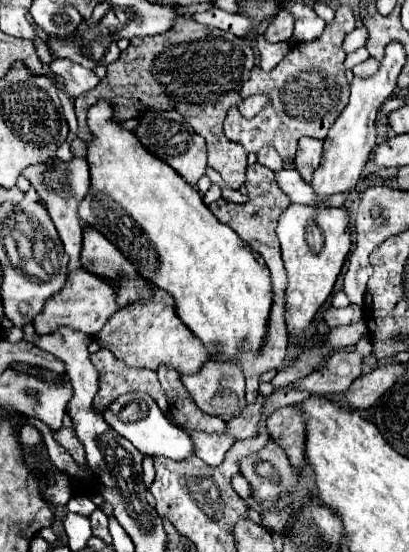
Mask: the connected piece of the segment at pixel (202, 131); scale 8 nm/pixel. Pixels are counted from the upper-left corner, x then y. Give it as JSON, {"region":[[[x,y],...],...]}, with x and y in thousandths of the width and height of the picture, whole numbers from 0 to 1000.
{"region":[[[430,34],[425,49],[416,49],[416,56],[406,56],[396,63],[323,71],[318,85],[308,92],[298,92],[293,103],[259,121],[264,132],[244,147],[244,154],[186,179],[181,194],[186,194],[186,212],[191,212],[191,248],[200,255],[215,255],[220,237],[215,237],[215,226],[210,226],[210,201],[240,179],[259,179],[259,183],[279,187],[279,212],[289,219],[333,216],[362,197],[381,197],[381,201],[430,197],[440,208],[450,208],[450,216],[469,226],[469,234],[504,252],[504,259],[509,259],[509,299],[543,317],[543,324],[557,332],[557,339],[587,342],[597,335],[601,299],[606,299],[601,270],[587,259],[553,252],[553,245],[543,237],[543,223],[548,223],[557,197],[567,190],[587,190],[587,183],[592,183],[587,161],[592,161],[592,150],[611,139],[616,121],[621,121],[621,89],[611,85],[611,78],[597,67],[577,67],[557,56],[489,45],[469,34]]]}

